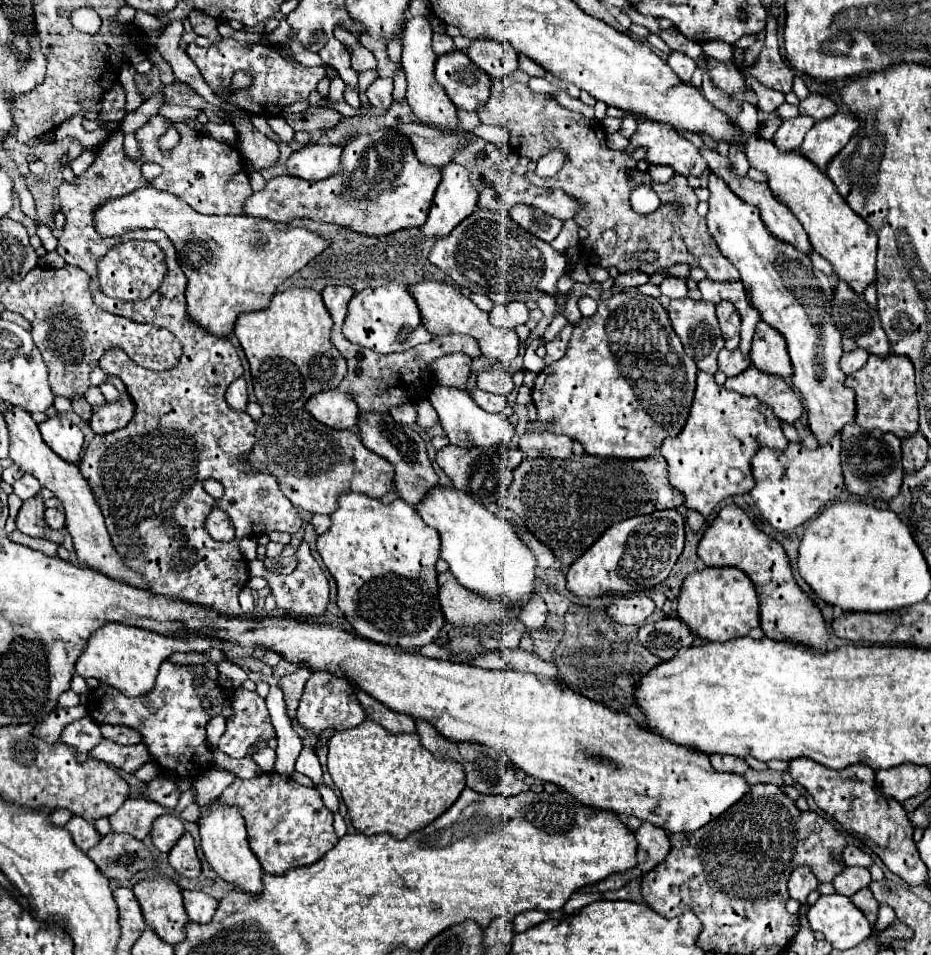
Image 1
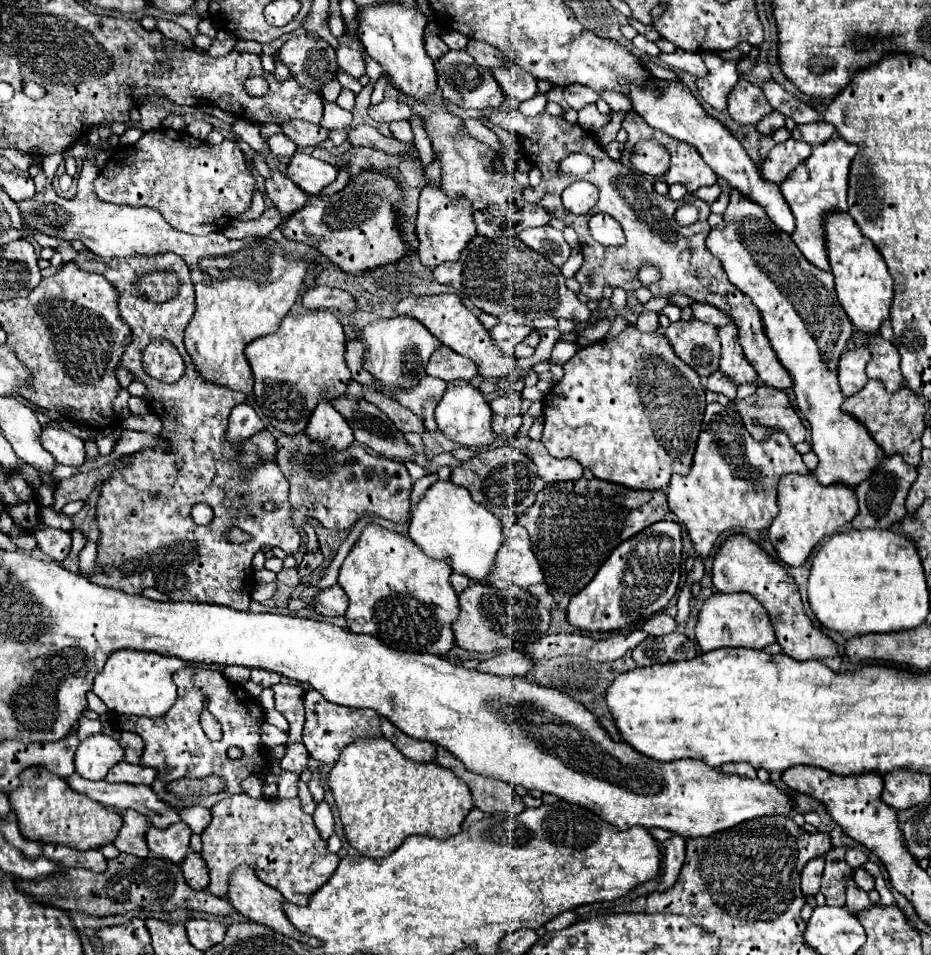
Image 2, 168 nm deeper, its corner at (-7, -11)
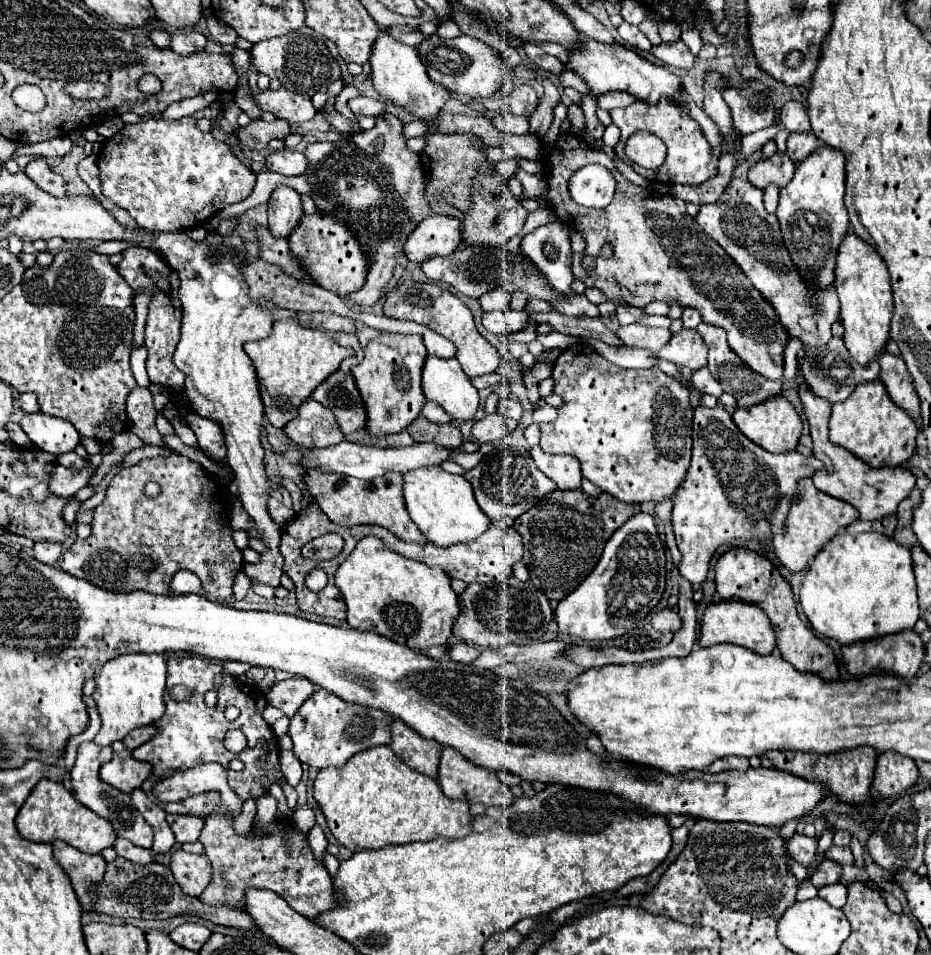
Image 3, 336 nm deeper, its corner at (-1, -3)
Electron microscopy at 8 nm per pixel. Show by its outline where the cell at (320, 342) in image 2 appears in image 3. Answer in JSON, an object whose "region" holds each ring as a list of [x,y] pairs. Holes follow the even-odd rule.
{"region":[[[292,317],[274,321],[272,333],[266,339],[246,343],[244,351],[256,367],[264,413],[274,427],[284,427],[292,421],[298,415],[302,401],[308,399],[324,379],[338,371],[342,359],[354,355],[352,349],[338,345],[338,341],[330,337],[330,331],[306,327]]]}

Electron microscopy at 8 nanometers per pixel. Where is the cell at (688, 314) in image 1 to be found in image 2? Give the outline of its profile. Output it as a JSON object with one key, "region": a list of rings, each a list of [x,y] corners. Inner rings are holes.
{"region":[[[692,321],[672,323],[666,333],[676,355],[688,363],[700,377],[708,377],[720,363],[720,339],[716,327]]]}

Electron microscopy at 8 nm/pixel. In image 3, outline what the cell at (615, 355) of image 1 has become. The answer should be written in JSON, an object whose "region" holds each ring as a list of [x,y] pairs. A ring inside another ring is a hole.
{"region":[[[576,343],[560,353],[552,377],[556,381],[554,393],[564,399],[564,405],[558,407],[556,421],[540,425],[540,447],[546,453],[574,455],[580,461],[586,479],[624,503],[664,501],[676,491],[690,467],[692,455],[694,407],[690,405],[690,391],[682,381],[666,375],[658,367],[620,369],[584,343]]]}

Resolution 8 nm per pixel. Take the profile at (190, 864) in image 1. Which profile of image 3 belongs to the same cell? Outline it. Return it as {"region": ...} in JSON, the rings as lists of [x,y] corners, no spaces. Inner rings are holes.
{"region":[[[176,851],[172,853],[172,863],[170,869],[176,877],[176,883],[182,887],[184,893],[198,897],[204,887],[210,883],[210,861],[206,859],[206,855],[194,855],[194,853],[186,853],[186,851]]]}

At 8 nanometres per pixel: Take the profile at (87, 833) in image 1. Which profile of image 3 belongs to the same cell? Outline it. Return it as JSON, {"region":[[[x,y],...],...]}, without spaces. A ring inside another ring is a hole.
{"region":[[[54,841],[54,859],[66,871],[84,911],[90,911],[90,883],[98,883],[106,871],[102,855],[88,855],[64,841]]]}

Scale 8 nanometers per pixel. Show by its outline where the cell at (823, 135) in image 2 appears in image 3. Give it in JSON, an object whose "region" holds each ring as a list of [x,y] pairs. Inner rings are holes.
{"region":[[[802,131],[802,133],[790,133],[788,137],[788,155],[800,163],[818,147],[818,137],[812,131]]]}

